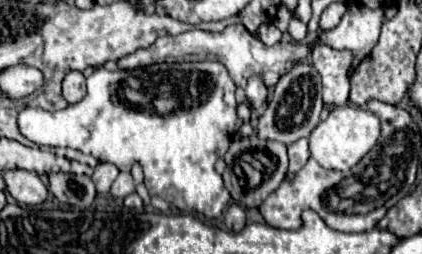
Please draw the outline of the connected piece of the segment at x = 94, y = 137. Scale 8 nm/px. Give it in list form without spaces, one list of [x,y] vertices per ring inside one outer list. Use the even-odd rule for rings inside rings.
[[[208,60],[208,62],[182,62],[182,64],[154,64],[154,66],[148,66],[148,68],[136,68],[136,70],[122,70],[122,72],[110,72],[106,68],[98,68],[94,70],[90,76],[88,76],[88,92],[86,92],[86,98],[80,100],[78,104],[72,104],[64,110],[58,110],[58,112],[50,112],[50,110],[42,110],[42,108],[24,108],[20,112],[20,118],[18,118],[18,126],[20,126],[20,132],[36,132],[36,144],[40,146],[64,146],[64,148],[74,148],[74,150],[80,150],[84,154],[94,154],[96,158],[100,158],[102,162],[110,162],[114,166],[118,166],[122,172],[130,172],[132,164],[138,162],[144,170],[144,178],[146,178],[146,188],[150,192],[150,196],[160,196],[164,198],[166,202],[174,204],[176,208],[180,208],[182,212],[190,214],[190,212],[198,212],[198,214],[204,214],[206,218],[218,218],[222,214],[222,210],[230,204],[230,192],[226,192],[226,186],[224,186],[224,180],[222,176],[216,172],[216,162],[218,158],[222,158],[226,152],[228,152],[228,146],[232,142],[232,134],[234,134],[234,126],[236,126],[236,120],[238,120],[238,114],[236,114],[236,108],[238,108],[238,102],[234,98],[234,92],[236,92],[236,84],[234,80],[230,80],[230,74],[226,72],[226,66],[224,64],[218,64],[218,60]]]

